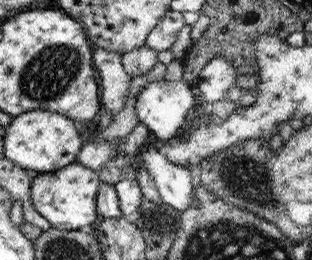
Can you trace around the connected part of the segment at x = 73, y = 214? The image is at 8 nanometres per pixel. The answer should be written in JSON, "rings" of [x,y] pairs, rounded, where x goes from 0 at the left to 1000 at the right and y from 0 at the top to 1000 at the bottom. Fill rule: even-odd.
{"rings":[[[250,623],[157,665],[125,665],[103,685],[96,758],[122,819],[189,885],[272,885],[272,869],[311,846],[304,754],[324,715],[311,662],[260,638]]]}

